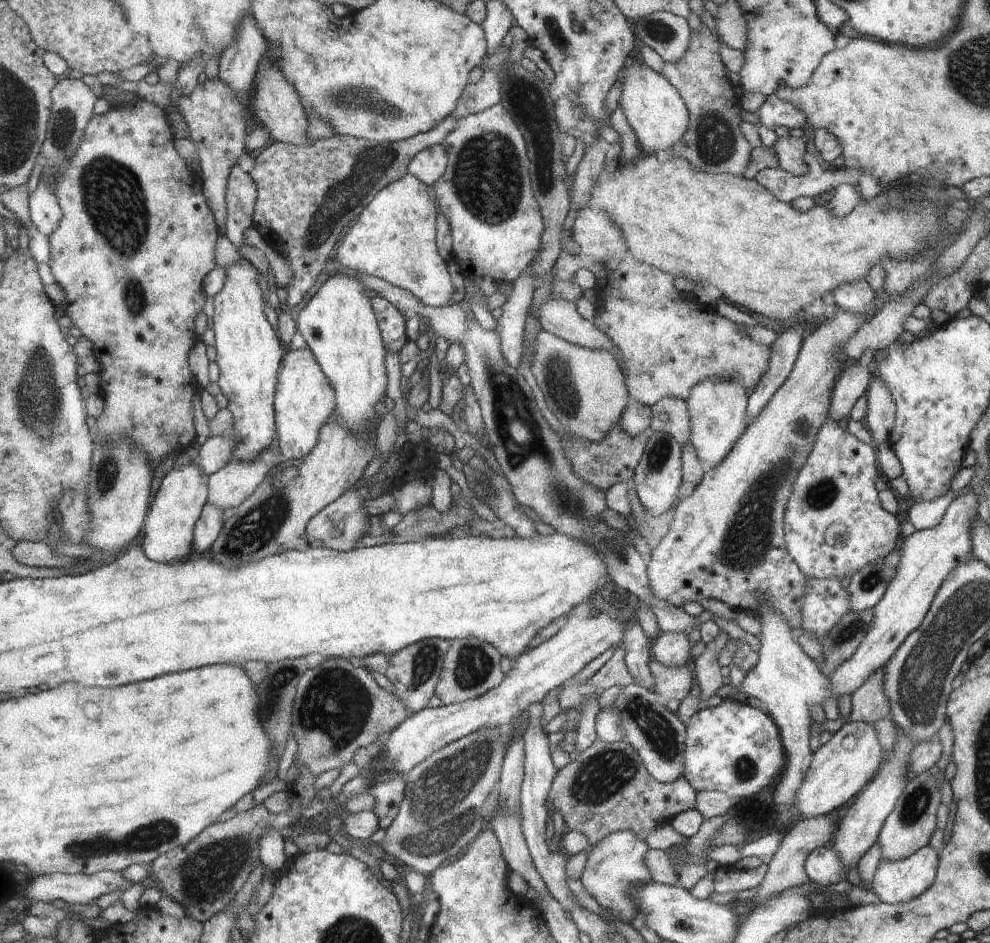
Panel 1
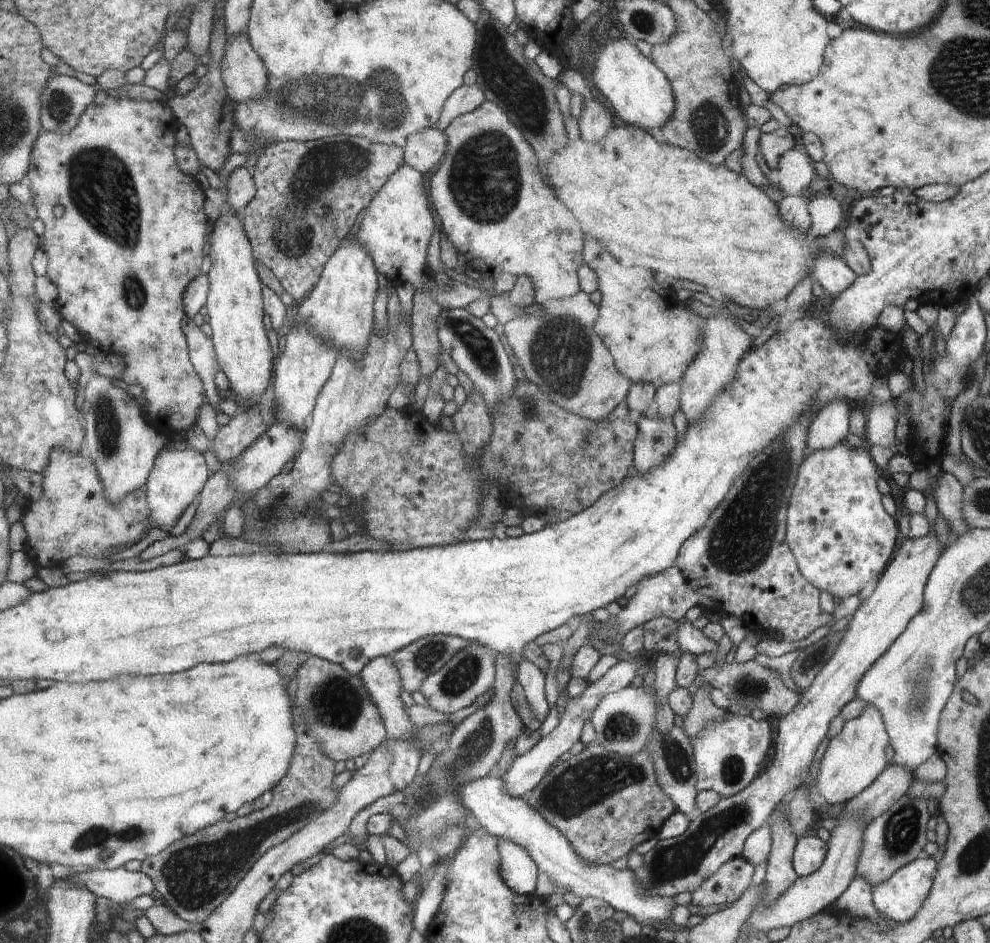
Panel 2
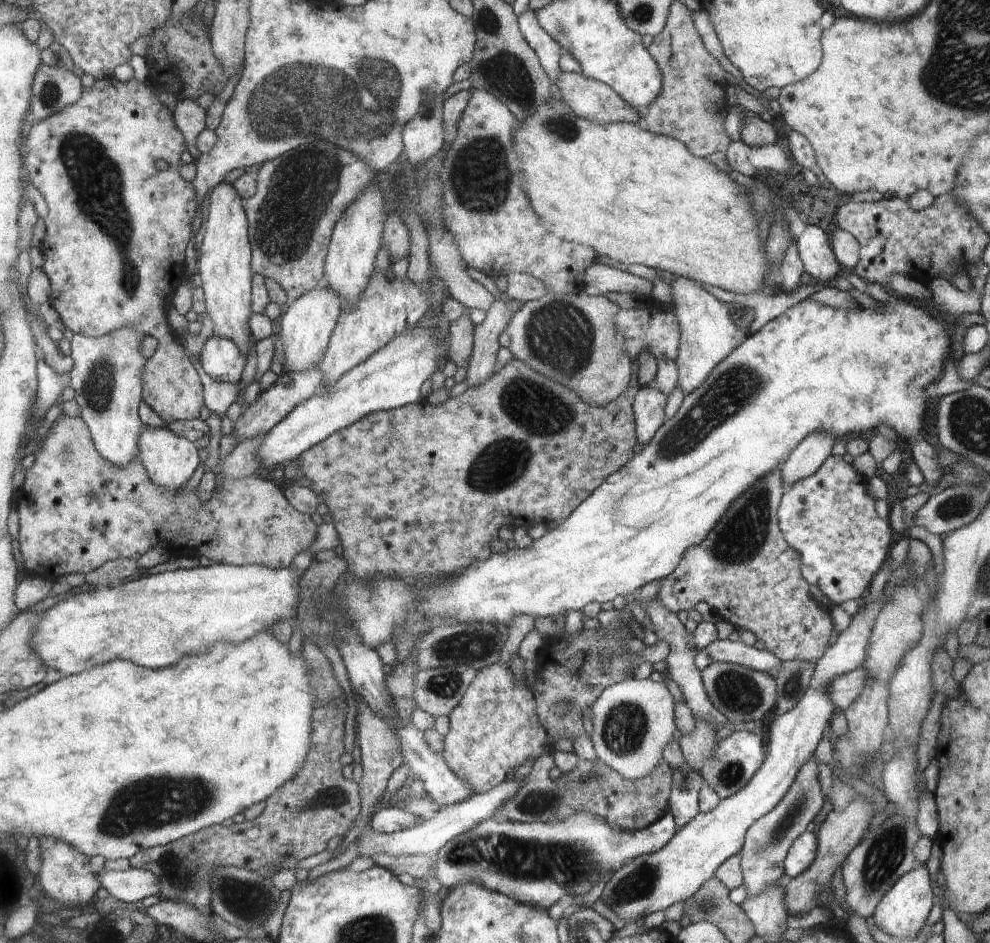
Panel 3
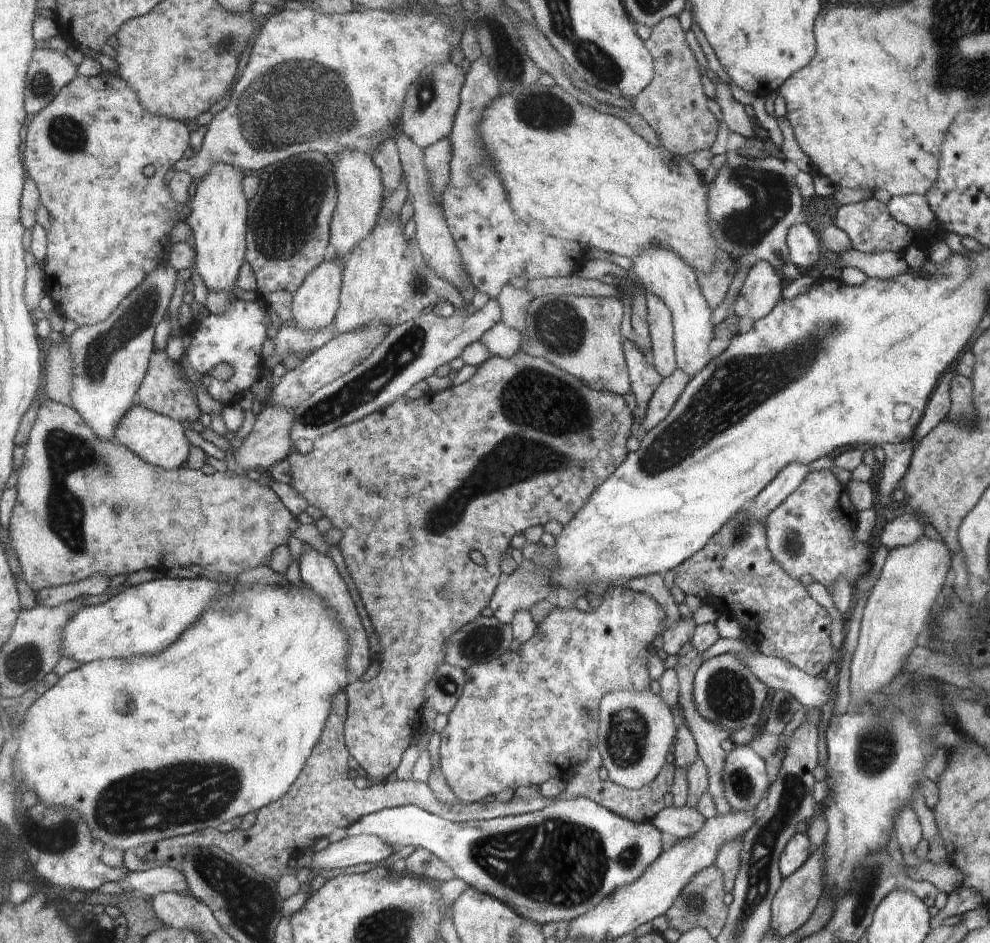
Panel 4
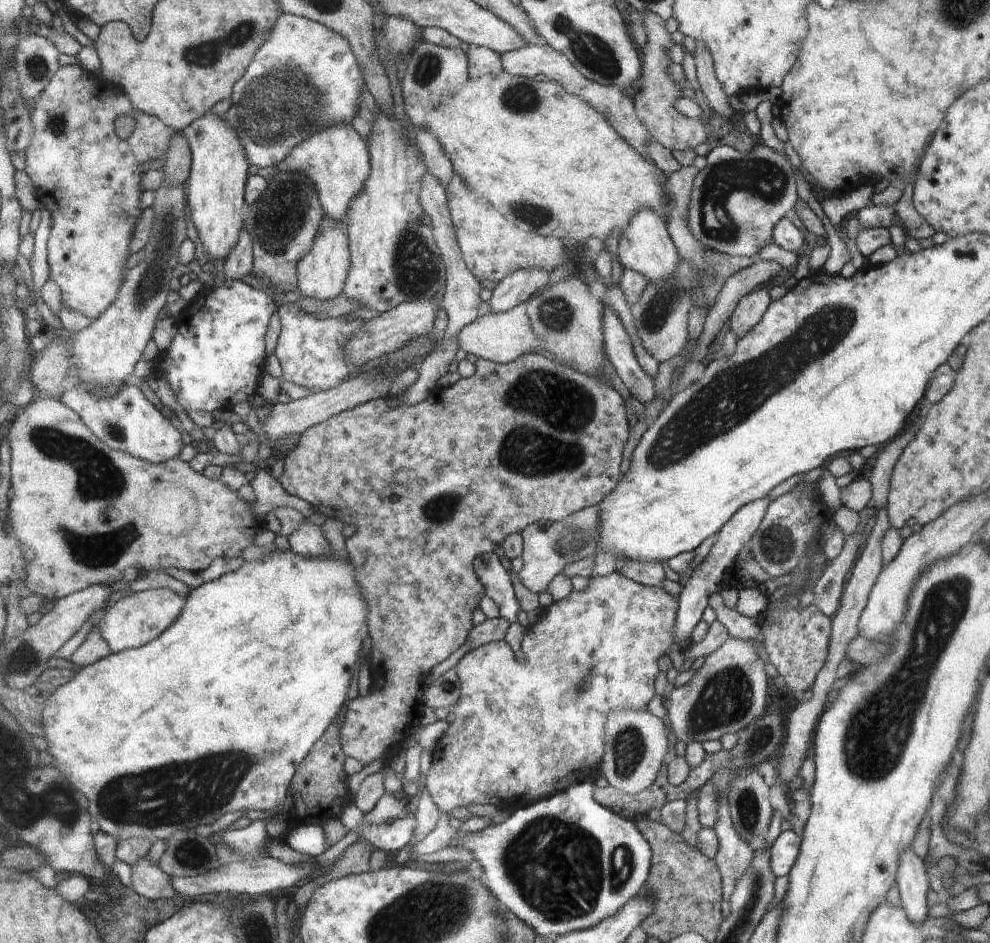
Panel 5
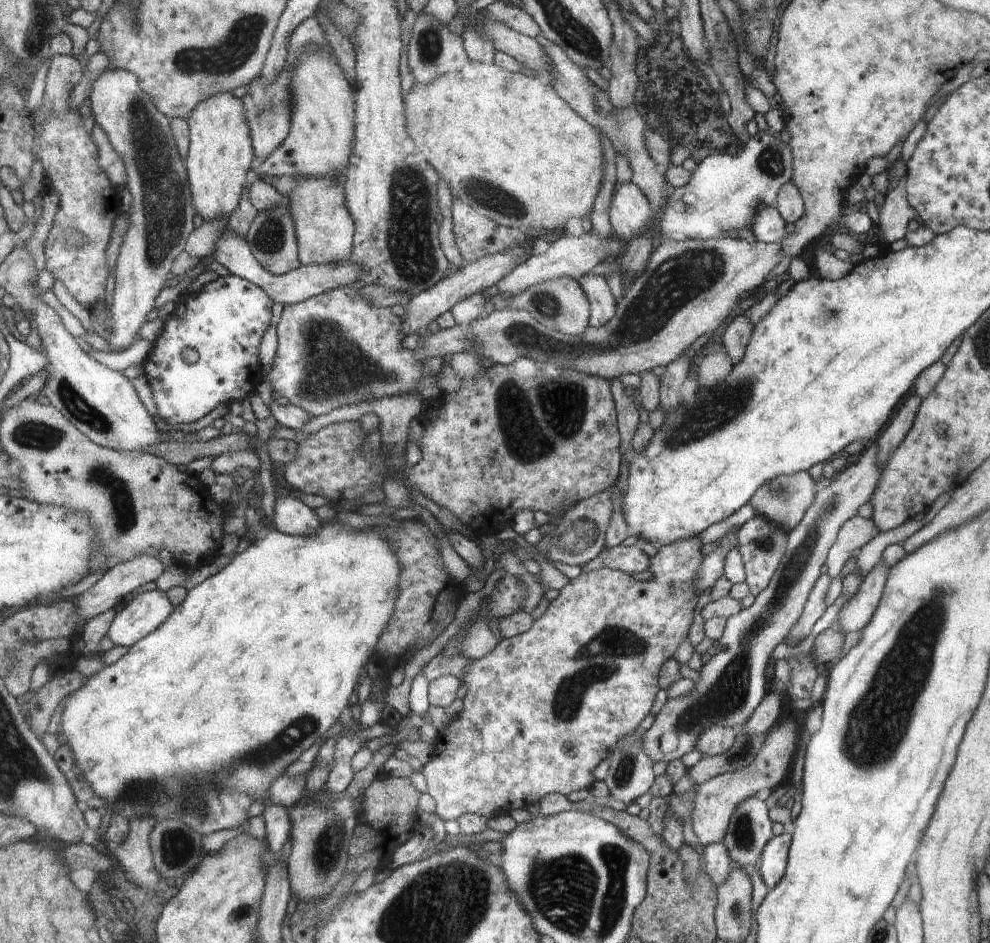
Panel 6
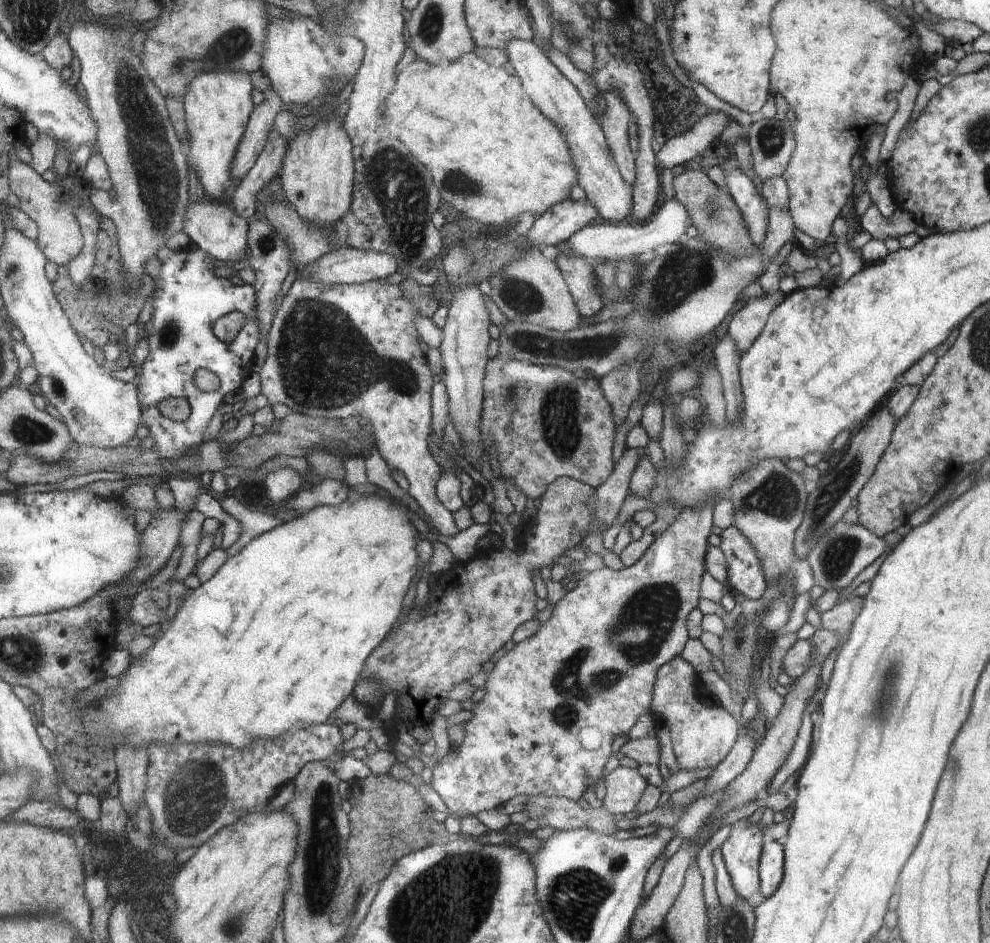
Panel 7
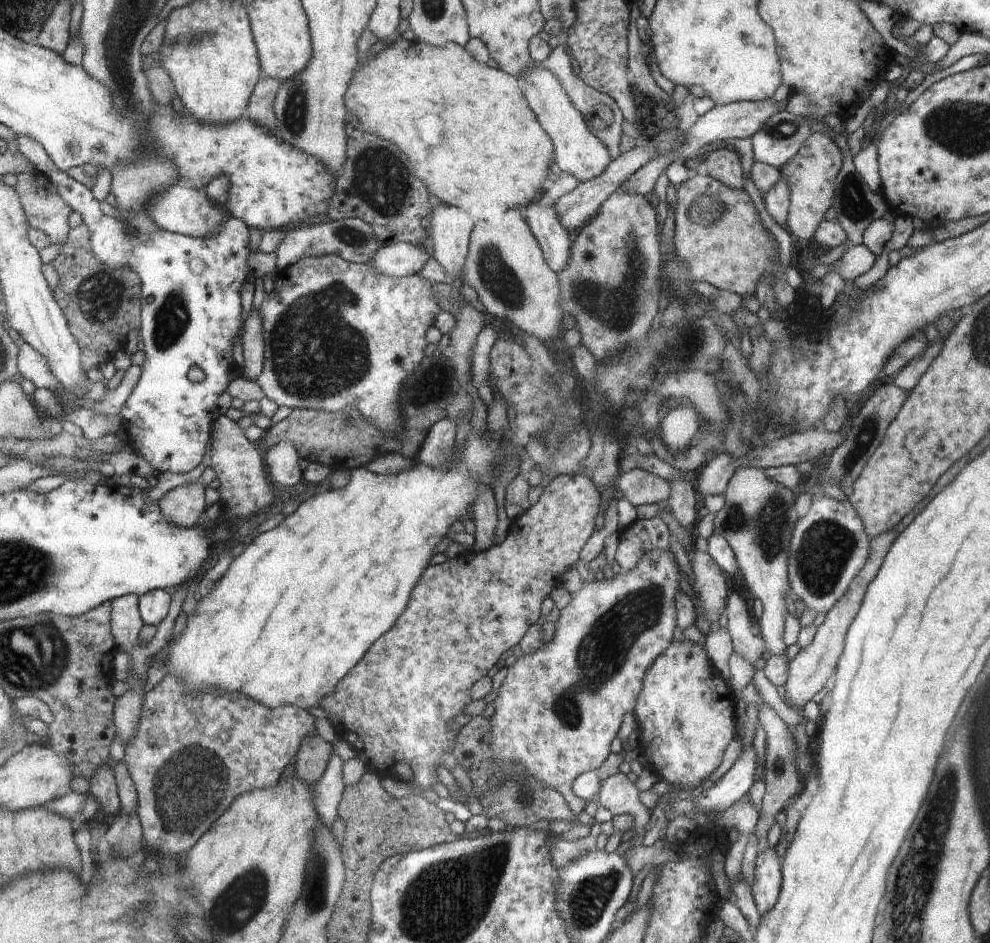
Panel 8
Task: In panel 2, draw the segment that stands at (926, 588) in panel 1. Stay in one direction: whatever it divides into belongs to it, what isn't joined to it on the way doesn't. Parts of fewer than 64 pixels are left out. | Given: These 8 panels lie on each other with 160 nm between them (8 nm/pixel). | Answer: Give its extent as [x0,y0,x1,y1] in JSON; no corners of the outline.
[635,533,942,898]

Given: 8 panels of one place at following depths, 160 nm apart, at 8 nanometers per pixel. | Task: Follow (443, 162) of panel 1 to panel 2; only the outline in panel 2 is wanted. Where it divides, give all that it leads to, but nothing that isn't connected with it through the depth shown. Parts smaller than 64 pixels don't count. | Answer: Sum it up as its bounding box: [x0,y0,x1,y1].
[404,125,448,176]

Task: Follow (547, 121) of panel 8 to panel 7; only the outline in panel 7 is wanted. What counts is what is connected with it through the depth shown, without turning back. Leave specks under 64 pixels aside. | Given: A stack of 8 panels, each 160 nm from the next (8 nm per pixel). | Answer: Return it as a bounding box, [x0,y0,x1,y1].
[505,38,634,223]

